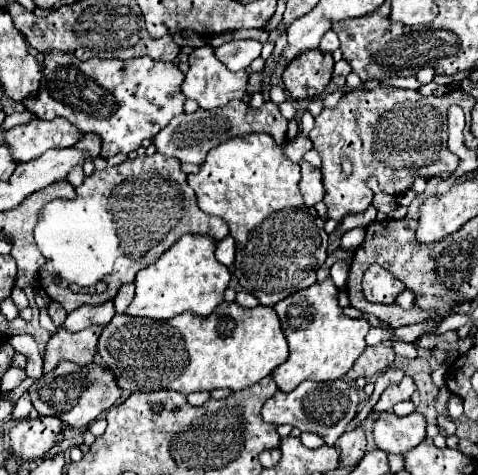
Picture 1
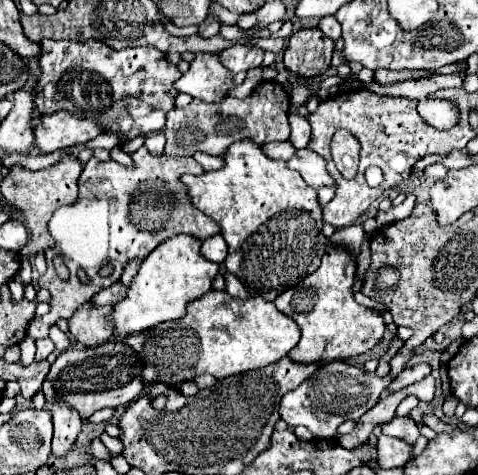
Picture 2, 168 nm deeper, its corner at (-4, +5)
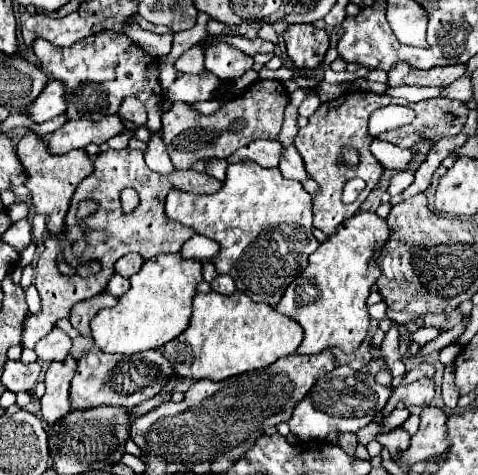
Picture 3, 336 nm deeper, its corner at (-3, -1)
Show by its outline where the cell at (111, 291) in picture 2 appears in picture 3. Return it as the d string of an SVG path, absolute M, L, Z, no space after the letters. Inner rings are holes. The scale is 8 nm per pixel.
M114 274L112 276L112 280L108 282L108 294L110 296L114 296L114 298L122 298L126 292L128 292L128 288L130 288L130 282L126 280L126 278L122 278L120 274Z

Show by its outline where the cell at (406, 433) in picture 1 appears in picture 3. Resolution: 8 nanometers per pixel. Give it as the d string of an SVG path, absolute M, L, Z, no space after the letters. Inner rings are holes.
M396 428L396 430L392 430L392 432L380 434L376 440L378 440L382 446L386 446L394 458L396 458L396 454L400 454L402 450L406 450L406 448L410 446L410 434L408 434L404 428Z

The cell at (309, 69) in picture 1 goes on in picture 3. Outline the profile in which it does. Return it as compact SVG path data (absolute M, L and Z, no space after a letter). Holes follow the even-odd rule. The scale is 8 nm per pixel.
M292 24L288 26L288 30L284 32L284 42L286 42L286 52L290 56L290 60L294 62L294 66L298 70L314 70L322 64L324 54L328 50L328 32L326 30L316 30L312 24Z

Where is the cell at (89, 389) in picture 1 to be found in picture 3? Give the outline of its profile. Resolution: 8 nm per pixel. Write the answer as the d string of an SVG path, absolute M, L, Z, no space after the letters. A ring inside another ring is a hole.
M146 350L138 354L112 354L112 362L100 362L98 368L92 368L86 358L78 360L76 374L70 382L70 406L74 410L90 410L96 406L122 406L132 408L148 398L154 398L172 374L172 364L162 358L160 350Z

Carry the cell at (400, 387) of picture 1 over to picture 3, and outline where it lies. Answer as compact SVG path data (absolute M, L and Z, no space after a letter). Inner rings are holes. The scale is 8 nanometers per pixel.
M422 362L418 366L414 366L410 372L406 372L406 376L402 378L402 384L412 384L414 380L420 380L420 378L432 378L434 376L434 366L428 364L428 362Z

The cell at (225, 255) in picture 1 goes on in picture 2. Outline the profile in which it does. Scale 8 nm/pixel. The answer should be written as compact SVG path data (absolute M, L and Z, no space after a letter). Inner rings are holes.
M211 236L211 238L205 238L201 240L201 250L199 250L207 260L215 262L215 264L221 264L227 256L227 244L223 240L223 236Z

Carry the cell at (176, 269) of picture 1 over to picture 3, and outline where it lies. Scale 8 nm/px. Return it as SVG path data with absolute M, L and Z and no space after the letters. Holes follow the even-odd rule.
M160 254L146 260L142 268L130 276L130 290L118 304L112 310L100 310L92 320L96 346L108 354L136 354L176 338L190 322L192 298L202 280L202 264L198 260L186 260L180 254Z

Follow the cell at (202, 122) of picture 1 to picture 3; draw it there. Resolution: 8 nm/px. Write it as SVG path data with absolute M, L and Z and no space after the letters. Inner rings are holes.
M258 80L244 94L224 104L218 112L204 116L190 104L176 102L162 114L162 140L176 170L188 170L204 158L230 158L238 148L254 140L278 140L288 92L278 80Z

